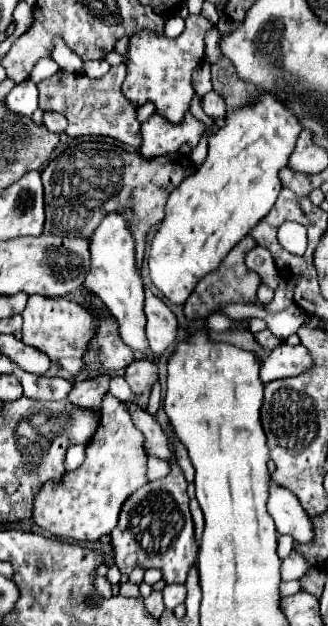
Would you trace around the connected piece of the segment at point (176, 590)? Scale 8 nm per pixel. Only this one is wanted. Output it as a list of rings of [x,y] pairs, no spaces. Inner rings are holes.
[[[165,585],[165,589],[163,589],[165,607],[175,609],[183,601],[185,601],[185,585]]]

